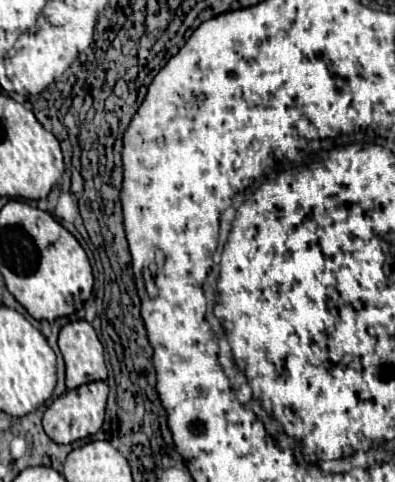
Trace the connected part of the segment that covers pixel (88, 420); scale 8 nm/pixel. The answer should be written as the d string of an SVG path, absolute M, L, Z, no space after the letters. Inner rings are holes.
M93 381L91 385L81 385L79 389L71 389L71 391L63 393L47 407L47 411L43 415L45 433L55 443L63 443L63 445L95 435L103 425L107 395L109 395L109 385L105 381Z

